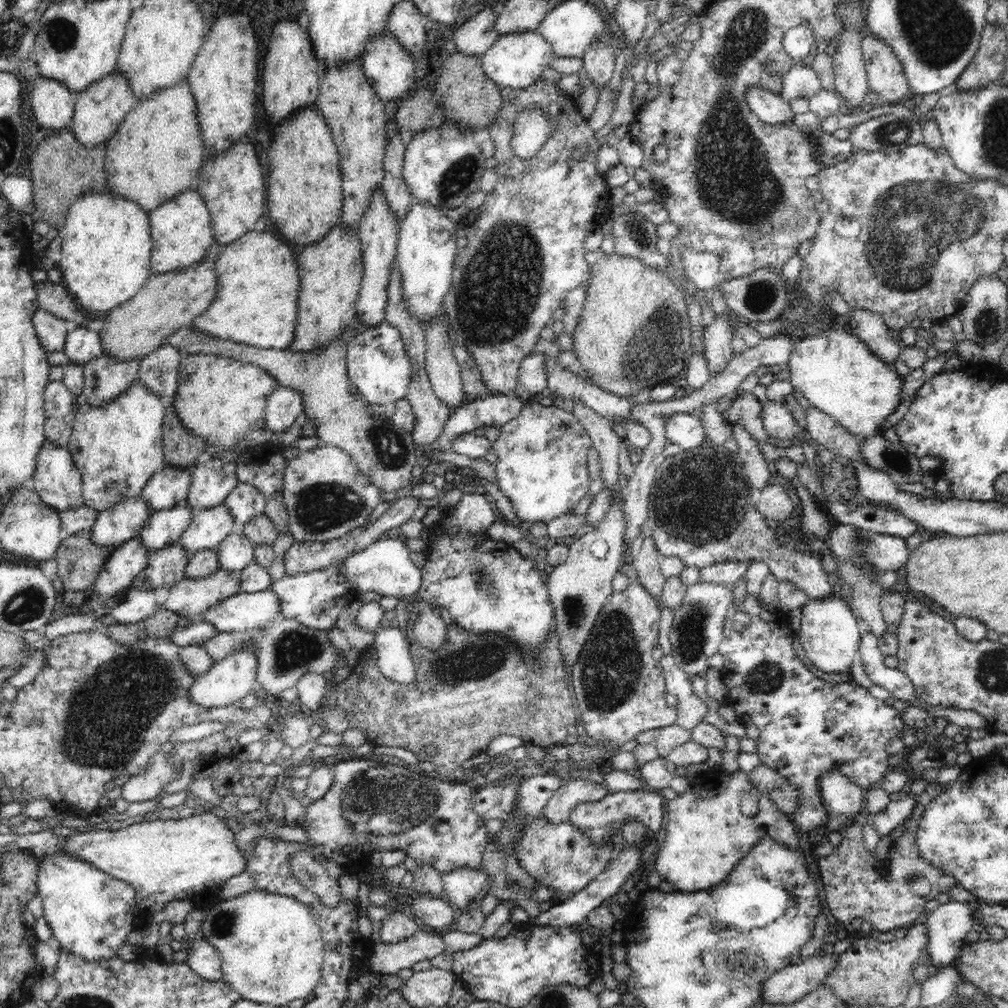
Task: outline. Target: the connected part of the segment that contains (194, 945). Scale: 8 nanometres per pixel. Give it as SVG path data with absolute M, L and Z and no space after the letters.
M197 937L195 942L185 942L189 947L188 964L204 980L218 982L222 978L222 959L219 952L207 940Z

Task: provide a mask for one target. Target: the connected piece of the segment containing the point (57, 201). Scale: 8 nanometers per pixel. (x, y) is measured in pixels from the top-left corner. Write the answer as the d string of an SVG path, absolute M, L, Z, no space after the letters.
M70 126L62 130L46 130L46 138L38 144L36 150L31 154L30 158L30 178L32 180L32 192L34 198L34 213L30 214L35 221L47 222L51 228L60 231L65 225L68 210L70 206L88 190L96 192L105 192L107 188L107 173L103 165L106 160L106 143L96 147L84 147L82 143L78 143L78 139L74 137Z

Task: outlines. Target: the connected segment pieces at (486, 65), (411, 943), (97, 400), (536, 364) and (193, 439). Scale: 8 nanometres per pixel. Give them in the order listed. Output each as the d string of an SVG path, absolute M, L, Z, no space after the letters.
M526 30L498 37L481 56L481 65L483 73L500 88L518 90L528 88L538 79L549 74L548 66L553 57L553 49L549 42L540 33Z
M418 930L410 938L396 944L375 942L367 962L367 971L381 975L396 974L398 970L411 968L420 960L432 960L446 950L442 933Z
M100 354L98 358L87 362L83 365L84 388L80 397L81 402L92 406L104 406L114 398L118 398L132 386L132 382L137 380L141 360L142 358L136 358L122 362L110 358L107 354Z
M530 354L522 359L519 368L517 392L527 399L535 398L547 387L547 357L543 354Z
M169 399L163 423L163 453L167 466L192 468L198 464L204 446L202 438L184 428Z

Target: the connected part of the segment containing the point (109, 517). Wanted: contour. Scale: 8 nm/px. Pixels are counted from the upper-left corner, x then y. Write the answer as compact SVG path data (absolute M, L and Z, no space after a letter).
M141 497L124 498L96 515L90 530L92 542L96 546L118 547L139 536L152 513Z

